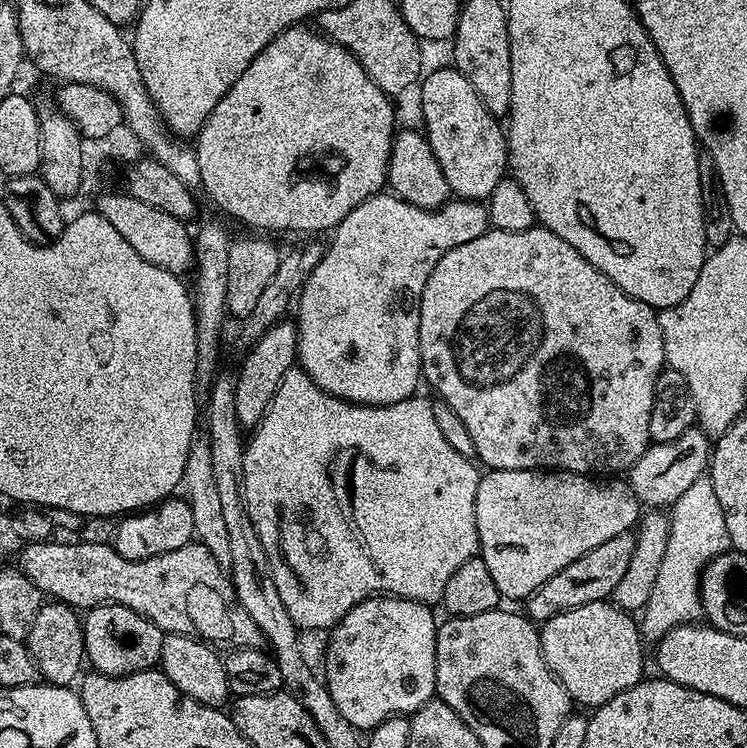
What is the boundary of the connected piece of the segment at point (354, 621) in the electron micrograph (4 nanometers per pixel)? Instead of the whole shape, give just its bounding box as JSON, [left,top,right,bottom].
[322,594,438,730]

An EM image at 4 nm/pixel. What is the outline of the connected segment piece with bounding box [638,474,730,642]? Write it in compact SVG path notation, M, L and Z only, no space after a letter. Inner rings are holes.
M703 474L697 478L697 481L691 483L683 491L682 496L672 503L668 525L670 535L666 542L666 554L662 554L662 566L658 569L658 582L654 582L654 590L650 590L650 602L646 602L646 606L638 616L640 635L648 642L660 641L668 631L674 630L680 624L691 624L701 619L700 581L704 569L713 558L729 551L730 548L726 534L726 518L722 518L722 505L718 502L718 497L714 495L714 486L707 475Z

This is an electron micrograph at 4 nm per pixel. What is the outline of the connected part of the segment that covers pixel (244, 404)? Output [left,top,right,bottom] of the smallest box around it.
[234,319,297,430]

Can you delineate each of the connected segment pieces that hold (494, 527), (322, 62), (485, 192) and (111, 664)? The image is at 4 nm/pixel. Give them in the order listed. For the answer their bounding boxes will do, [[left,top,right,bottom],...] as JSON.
[[476,468,642,602],[194,26,398,232],[420,66,509,202],[82,604,165,676]]

